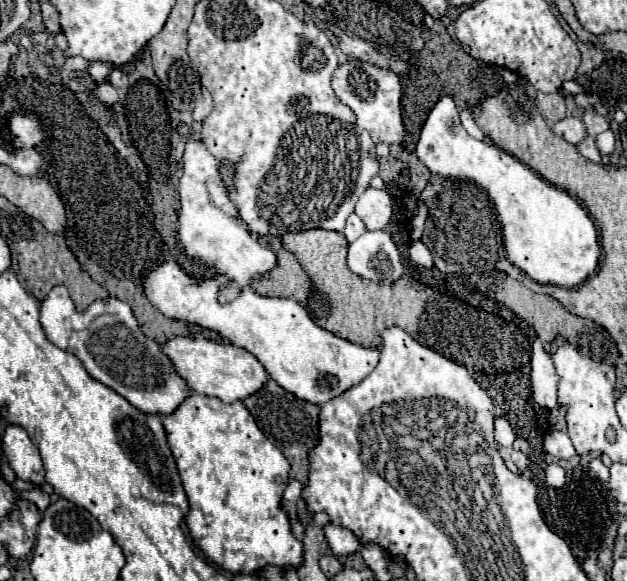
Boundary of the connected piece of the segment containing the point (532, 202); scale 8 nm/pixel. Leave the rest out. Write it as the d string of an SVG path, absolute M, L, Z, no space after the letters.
M442 97L436 103L436 107L430 111L414 153L432 173L438 173L442 177L470 179L488 191L488 197L494 201L498 221L502 225L502 237L504 237L504 249L506 249L508 261L520 267L534 281L574 289L582 285L592 273L596 273L600 265L600 257L602 257L600 237L598 237L598 227L594 219L584 209L584 205L576 197L570 197L564 189L544 181L534 169L518 161L514 155L506 153L504 149L496 147L494 143L478 141L470 137L458 119L458 109L452 97Z

